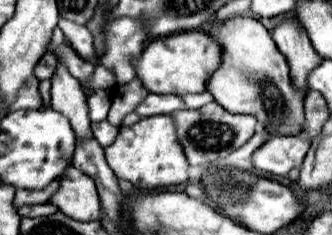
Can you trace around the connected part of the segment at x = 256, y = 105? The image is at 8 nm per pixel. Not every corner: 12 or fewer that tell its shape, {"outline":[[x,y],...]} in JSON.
{"outline":[[217,24],[207,92],[279,136],[301,134],[303,100],[269,30]]}

